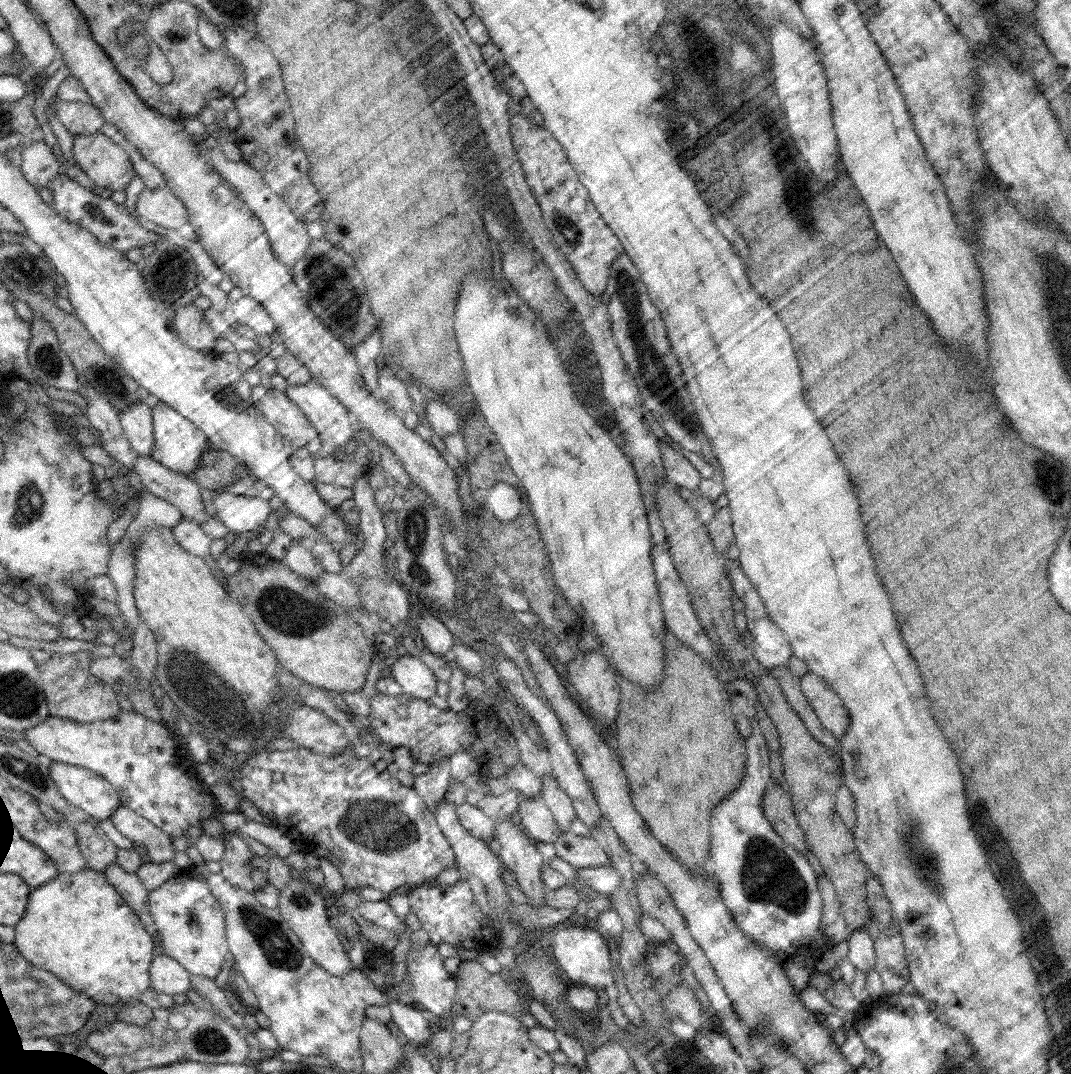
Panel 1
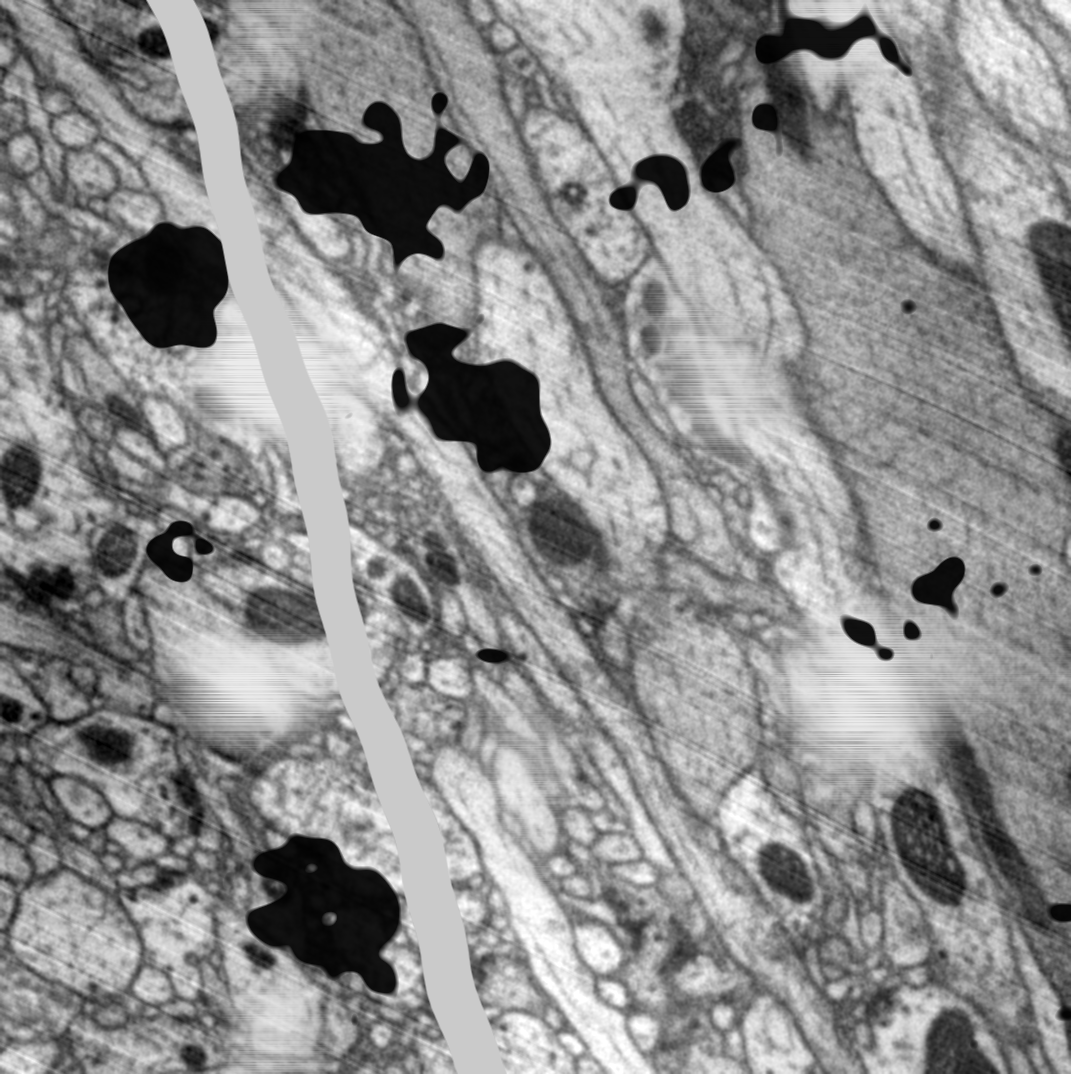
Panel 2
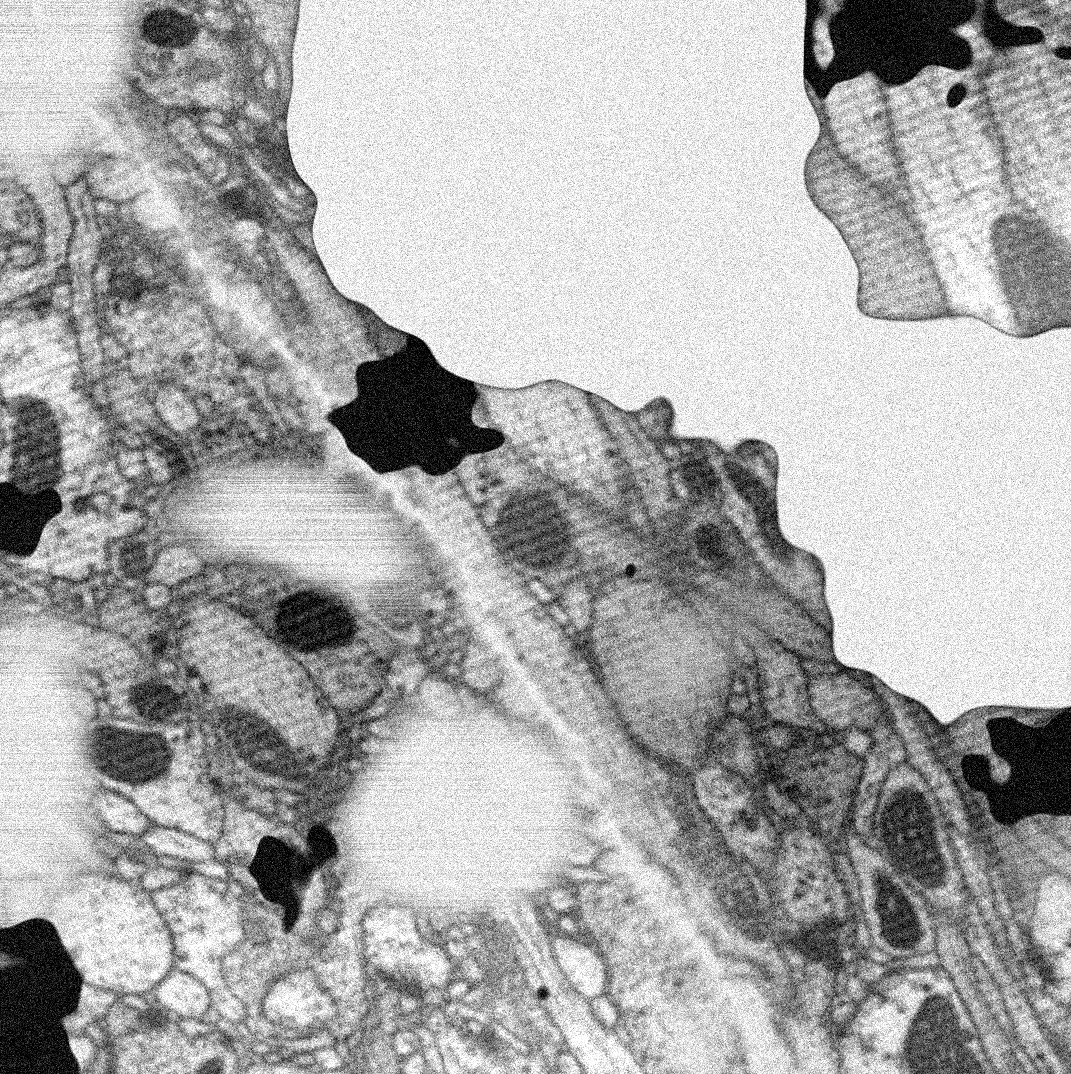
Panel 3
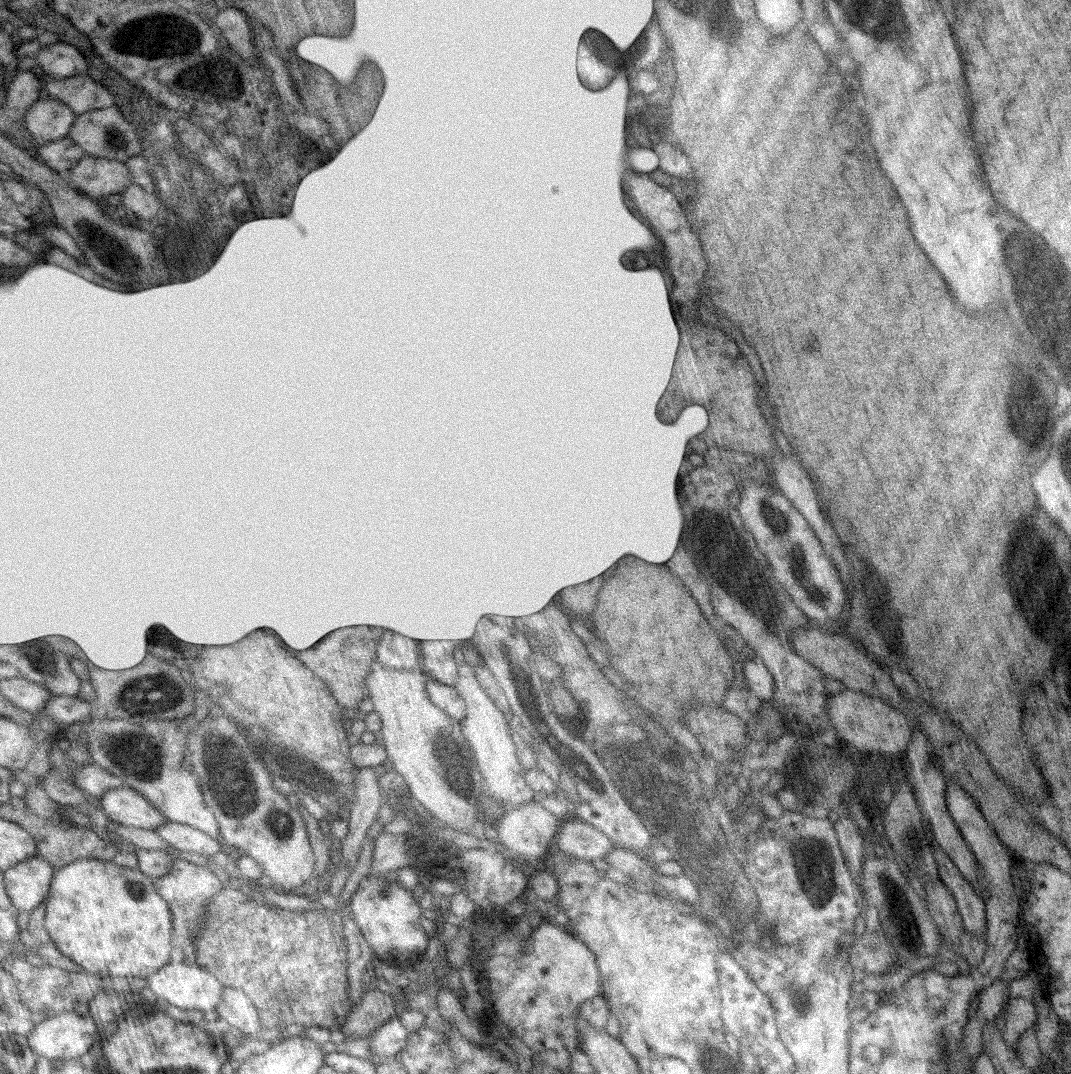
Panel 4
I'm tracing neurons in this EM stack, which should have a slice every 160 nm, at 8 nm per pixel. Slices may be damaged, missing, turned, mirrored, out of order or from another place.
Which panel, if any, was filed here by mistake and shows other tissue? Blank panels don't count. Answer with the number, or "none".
none

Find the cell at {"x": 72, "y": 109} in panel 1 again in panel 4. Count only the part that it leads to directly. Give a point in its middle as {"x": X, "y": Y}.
{"x": 106, "y": 134}

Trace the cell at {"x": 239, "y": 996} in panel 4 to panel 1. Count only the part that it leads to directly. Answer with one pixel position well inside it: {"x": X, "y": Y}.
{"x": 191, "y": 926}

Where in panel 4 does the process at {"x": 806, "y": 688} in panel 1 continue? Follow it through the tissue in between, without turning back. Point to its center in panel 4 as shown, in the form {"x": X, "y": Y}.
{"x": 866, "y": 724}

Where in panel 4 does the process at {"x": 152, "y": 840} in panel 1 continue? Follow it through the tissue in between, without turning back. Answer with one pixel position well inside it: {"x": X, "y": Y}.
{"x": 177, "y": 836}

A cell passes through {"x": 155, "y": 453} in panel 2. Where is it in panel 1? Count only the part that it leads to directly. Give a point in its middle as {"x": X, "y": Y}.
{"x": 137, "y": 422}

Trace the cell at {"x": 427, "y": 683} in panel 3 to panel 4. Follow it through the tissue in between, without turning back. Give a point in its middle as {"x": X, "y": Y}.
{"x": 445, "y": 698}

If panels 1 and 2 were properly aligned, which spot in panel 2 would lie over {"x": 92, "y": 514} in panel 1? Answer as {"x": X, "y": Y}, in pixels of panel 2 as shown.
{"x": 84, "y": 516}

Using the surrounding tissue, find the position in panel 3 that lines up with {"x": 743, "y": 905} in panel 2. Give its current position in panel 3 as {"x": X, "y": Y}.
{"x": 721, "y": 900}

